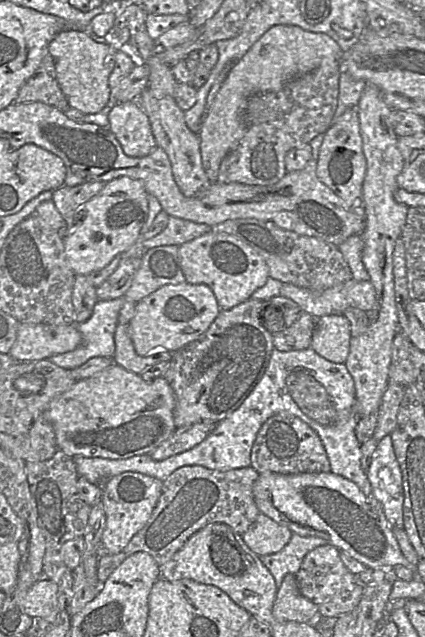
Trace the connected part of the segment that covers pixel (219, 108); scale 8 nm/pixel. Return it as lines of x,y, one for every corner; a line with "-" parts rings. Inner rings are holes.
276,25
264,33
239,61
232,64
198,133
202,165
210,182
216,180
223,158
245,134
244,105
248,97
279,91
289,81
318,68
324,59
342,61
342,50
330,36
306,31
296,25

